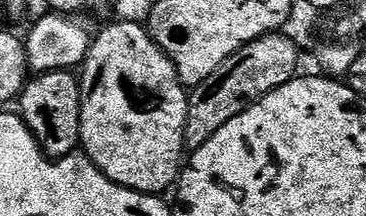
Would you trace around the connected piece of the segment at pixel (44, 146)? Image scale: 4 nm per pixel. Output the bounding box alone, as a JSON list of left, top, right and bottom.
[16,70,82,158]

